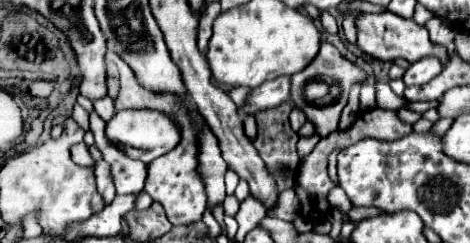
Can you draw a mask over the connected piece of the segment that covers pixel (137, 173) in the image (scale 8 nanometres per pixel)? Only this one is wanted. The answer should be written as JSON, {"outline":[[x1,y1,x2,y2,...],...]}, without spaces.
{"outline":[[95,112,90,113,90,130,92,131,98,149,103,153,103,158,111,166,111,176,114,177,116,193,126,195,144,189,146,181,146,167,140,159,132,159,120,151,120,147,111,143,105,135,106,123]]}

